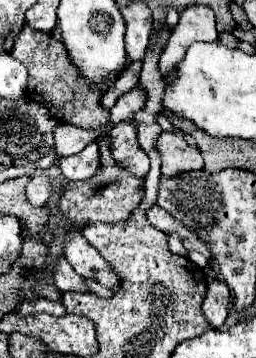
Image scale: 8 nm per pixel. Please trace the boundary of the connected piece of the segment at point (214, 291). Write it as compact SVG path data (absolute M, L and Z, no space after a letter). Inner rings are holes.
M220 279L210 281L208 293L206 293L204 303L202 303L202 309L204 309L204 315L214 329L222 327L222 323L226 321L228 307L230 307L230 289L228 289L228 285L222 283Z

